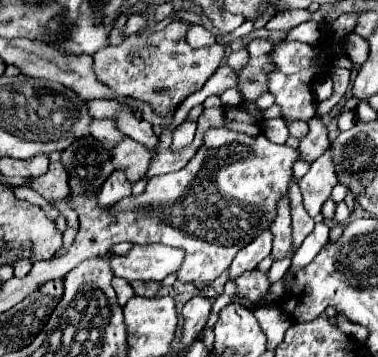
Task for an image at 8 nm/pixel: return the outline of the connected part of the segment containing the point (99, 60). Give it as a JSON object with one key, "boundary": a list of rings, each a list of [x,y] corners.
{"boundary":[[[176,19],[166,29],[156,31],[152,37],[130,35],[124,39],[124,43],[98,51],[94,55],[94,71],[98,79],[112,87],[118,95],[148,101],[156,113],[166,115],[170,109],[180,105],[190,93],[200,89],[226,57],[226,49],[222,45],[192,49],[186,43],[186,33],[190,25],[190,21]]]}

